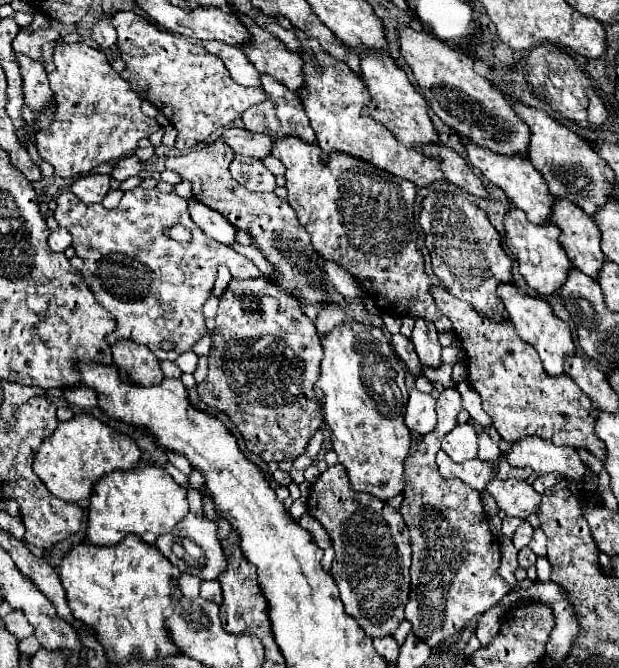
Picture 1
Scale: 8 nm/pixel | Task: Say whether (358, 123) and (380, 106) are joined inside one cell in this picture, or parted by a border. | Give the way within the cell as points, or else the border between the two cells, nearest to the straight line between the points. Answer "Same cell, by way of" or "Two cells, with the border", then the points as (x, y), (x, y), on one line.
Two cells, with the border (361, 77), (365, 82), (368, 92), (371, 94), (371, 102), (365, 111), (366, 114), (372, 115), (372, 118), (384, 124), (401, 145), (415, 149)

